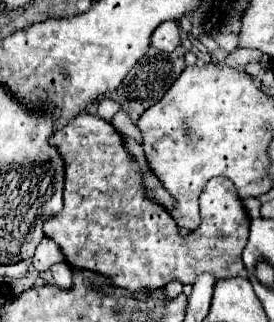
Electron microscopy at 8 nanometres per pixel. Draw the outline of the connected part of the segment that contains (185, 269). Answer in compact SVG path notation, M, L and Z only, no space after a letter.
M81 112L79 118L67 122L63 128L59 128L59 130L49 138L49 144L55 146L57 152L59 152L59 154L63 156L63 160L65 160L65 190L63 190L63 210L61 210L57 216L49 218L49 220L43 224L43 230L45 230L45 236L51 238L51 240L61 248L61 252L63 252L63 256L65 256L65 260L67 260L67 264L69 264L71 268L75 268L75 270L81 270L81 268L83 268L83 270L89 270L89 272L103 274L105 278L111 280L111 286L125 288L125 290L131 292L131 294L151 292L151 290L157 290L157 288L165 288L165 286L167 286L169 282L173 282L173 280L179 280L181 284L193 284L195 278L197 278L199 274L213 274L215 278L231 278L231 276L239 276L239 274L243 272L245 266L243 266L243 262L241 262L241 252L243 252L243 248L245 248L245 244L247 244L251 218L249 218L247 210L243 208L241 198L239 198L235 186L233 186L227 178L213 178L213 180L207 182L199 197L201 226L199 226L197 230L193 230L191 234L182 236L179 234L177 224L175 224L175 220L171 218L171 214L169 214L161 204L157 204L157 202L153 202L153 200L149 200L149 198L145 196L145 190L143 190L143 174L141 174L141 170L139 170L139 164L137 164L137 162L131 158L131 154L125 150L123 140L121 140L121 134L119 134L109 122L101 120L101 118L95 116L95 114Z

